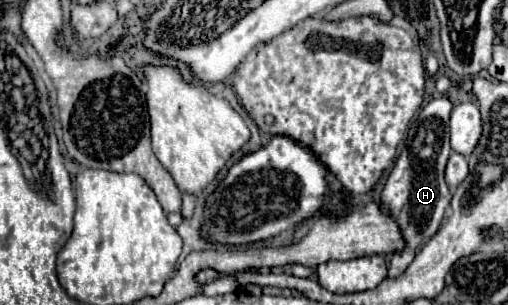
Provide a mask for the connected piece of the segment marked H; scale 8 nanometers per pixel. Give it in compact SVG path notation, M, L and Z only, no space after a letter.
M443 94L439 98L433 98L425 108L421 108L417 122L413 122L413 126L409 128L403 152L397 158L395 168L389 174L385 188L381 192L381 202L385 204L387 212L395 216L407 240L407 248L403 252L393 254L389 262L389 278L401 276L407 270L407 266L415 258L415 252L437 232L445 208L451 202L451 192L443 180L443 172L447 158L451 154L449 116L453 106L455 104L451 102L451 98Z

